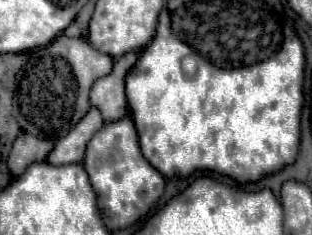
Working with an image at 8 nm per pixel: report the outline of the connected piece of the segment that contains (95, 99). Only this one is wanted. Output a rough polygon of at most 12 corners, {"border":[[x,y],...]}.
{"border":[[137,53],[121,55],[91,87],[91,105],[105,123],[127,115],[125,75]]}

